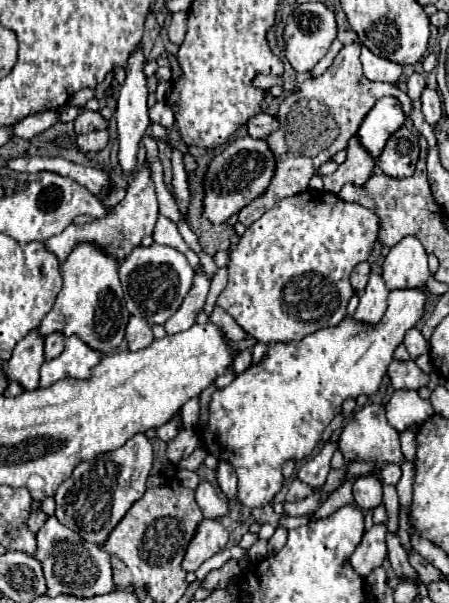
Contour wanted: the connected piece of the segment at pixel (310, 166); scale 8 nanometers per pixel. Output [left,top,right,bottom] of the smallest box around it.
[239,43,413,227]

